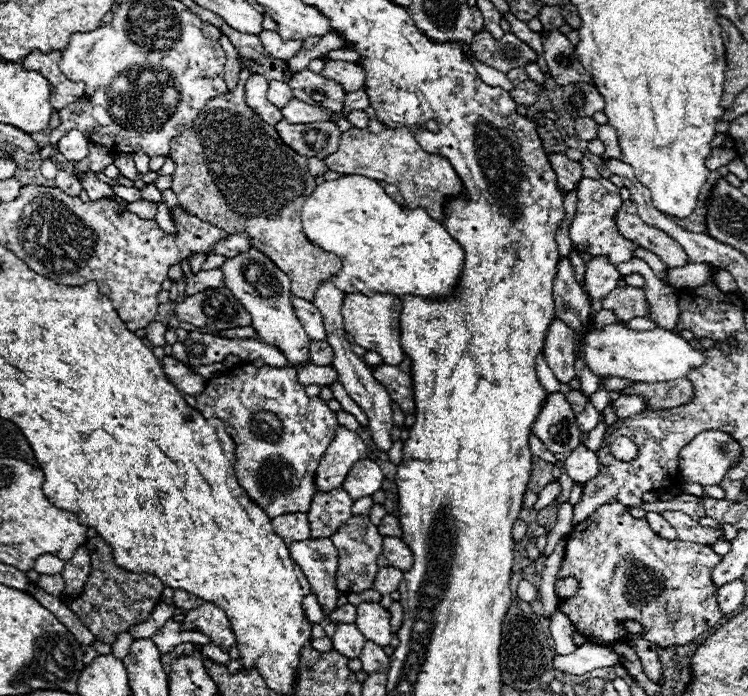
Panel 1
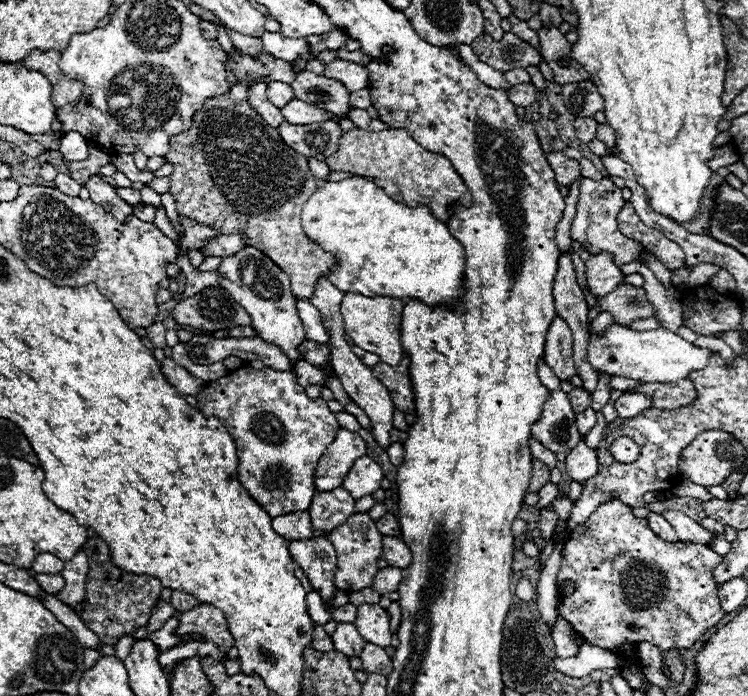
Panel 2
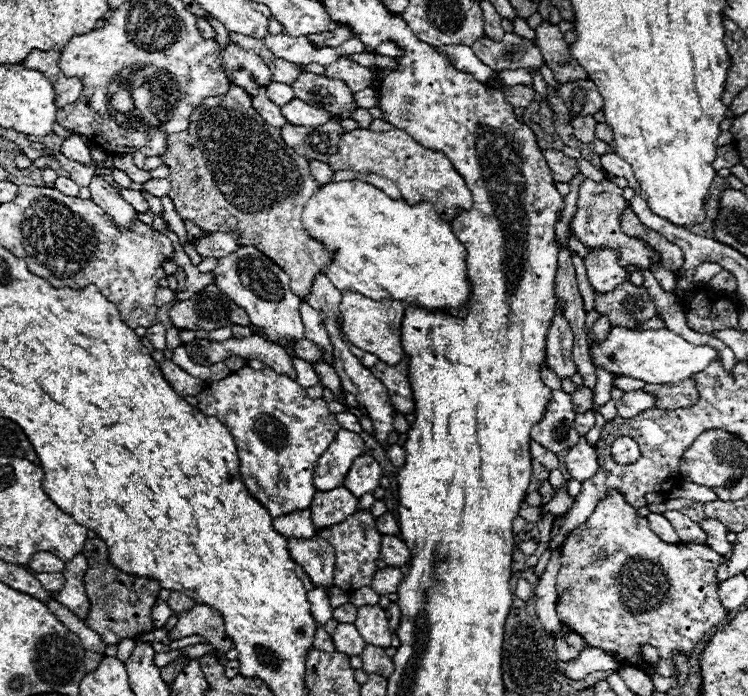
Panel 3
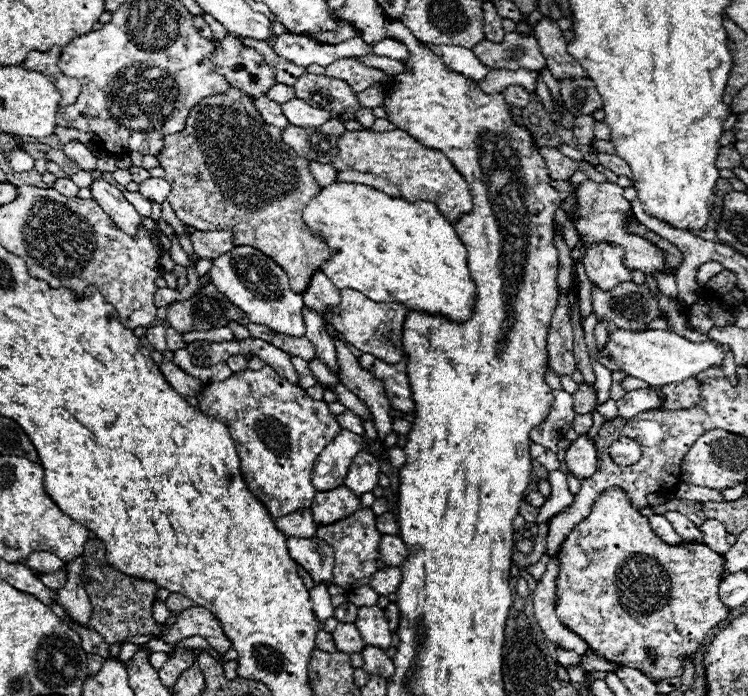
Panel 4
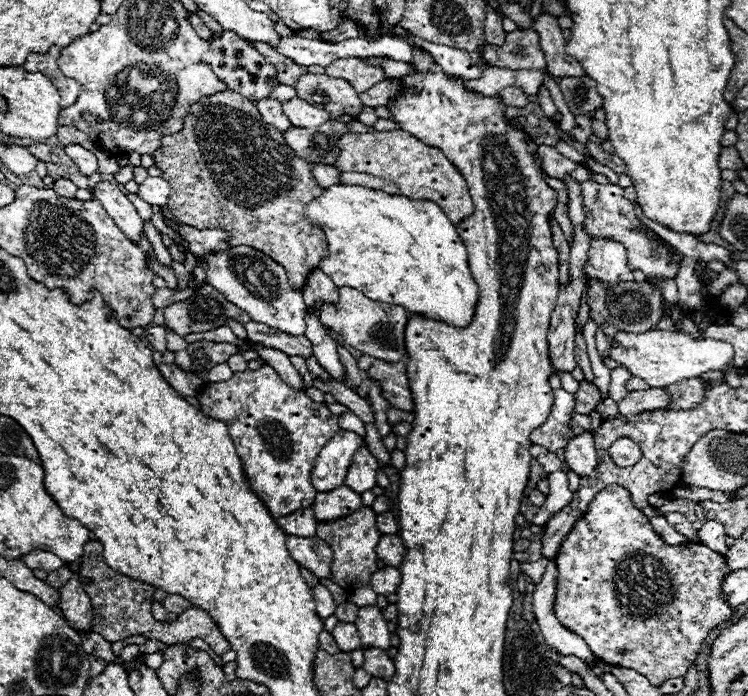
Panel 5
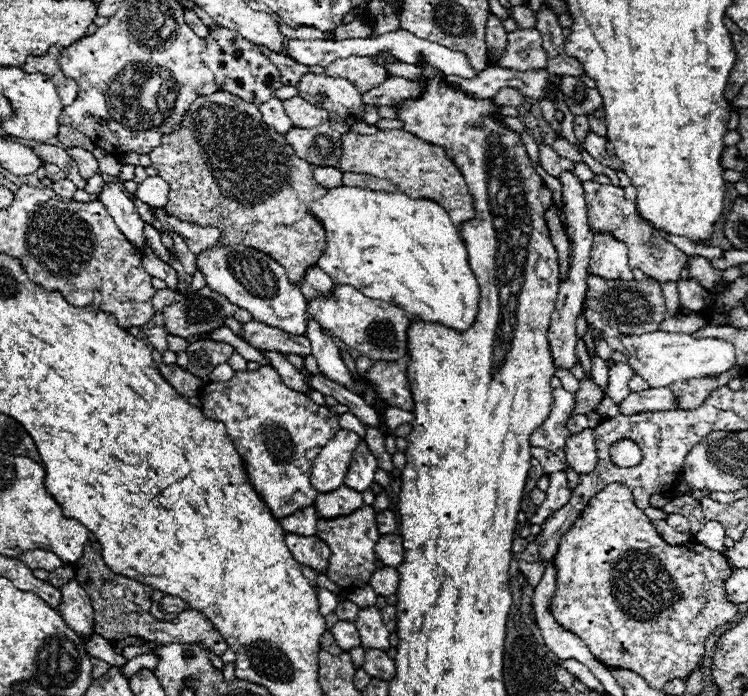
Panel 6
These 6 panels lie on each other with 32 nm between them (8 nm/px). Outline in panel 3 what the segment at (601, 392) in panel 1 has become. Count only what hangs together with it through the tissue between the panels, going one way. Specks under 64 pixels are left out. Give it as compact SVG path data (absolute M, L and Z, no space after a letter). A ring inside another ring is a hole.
M596 368L596 376L598 376L598 382L596 382L596 388L594 388L594 410L604 406L608 400L610 400L610 390L612 390L612 374L602 370L602 368Z

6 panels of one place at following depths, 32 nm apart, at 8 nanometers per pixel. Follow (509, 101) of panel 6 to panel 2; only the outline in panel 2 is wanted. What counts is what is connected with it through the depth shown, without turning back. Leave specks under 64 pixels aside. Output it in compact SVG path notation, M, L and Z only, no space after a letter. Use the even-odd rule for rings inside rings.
M526 82L526 84L516 84L512 86L508 92L508 98L516 104L516 106L532 106L536 100L538 100L538 88L532 84L532 82Z

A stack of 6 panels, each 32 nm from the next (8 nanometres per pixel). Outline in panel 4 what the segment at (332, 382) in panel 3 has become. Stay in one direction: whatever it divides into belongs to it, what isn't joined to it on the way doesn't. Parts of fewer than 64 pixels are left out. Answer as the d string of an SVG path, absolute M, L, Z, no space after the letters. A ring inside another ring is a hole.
M312 360L312 362L310 362L310 368L312 368L312 372L314 372L316 380L318 380L322 386L334 388L334 386L340 382L340 380L338 380L338 376L336 376L332 370L324 368L324 364L322 364L320 360Z

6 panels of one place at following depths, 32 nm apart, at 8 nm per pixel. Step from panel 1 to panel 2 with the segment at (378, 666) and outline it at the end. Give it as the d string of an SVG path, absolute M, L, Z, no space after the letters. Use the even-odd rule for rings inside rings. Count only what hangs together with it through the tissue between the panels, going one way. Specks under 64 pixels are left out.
M366 642L366 648L362 650L360 660L362 660L362 670L366 674L370 674L370 672L382 672L384 676L388 676L390 670L392 670L390 656L384 652L384 648L380 648L376 644L368 644Z

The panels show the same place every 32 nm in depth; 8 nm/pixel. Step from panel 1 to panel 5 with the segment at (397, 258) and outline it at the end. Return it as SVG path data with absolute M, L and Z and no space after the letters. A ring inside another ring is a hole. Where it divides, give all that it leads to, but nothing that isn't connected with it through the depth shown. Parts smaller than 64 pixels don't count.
M334 184L324 188L324 194L306 206L306 218L310 224L320 226L326 236L329 255L319 267L338 288L350 286L370 300L400 304L408 312L416 312L426 318L440 318L452 326L466 326L472 320L478 288L468 268L466 248L454 224L438 204L430 200L408 200L406 196L392 196L366 186Z

